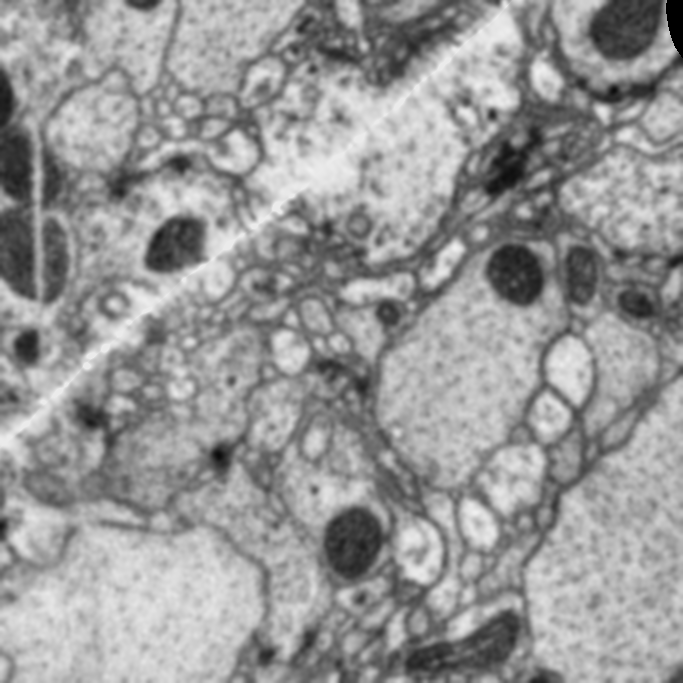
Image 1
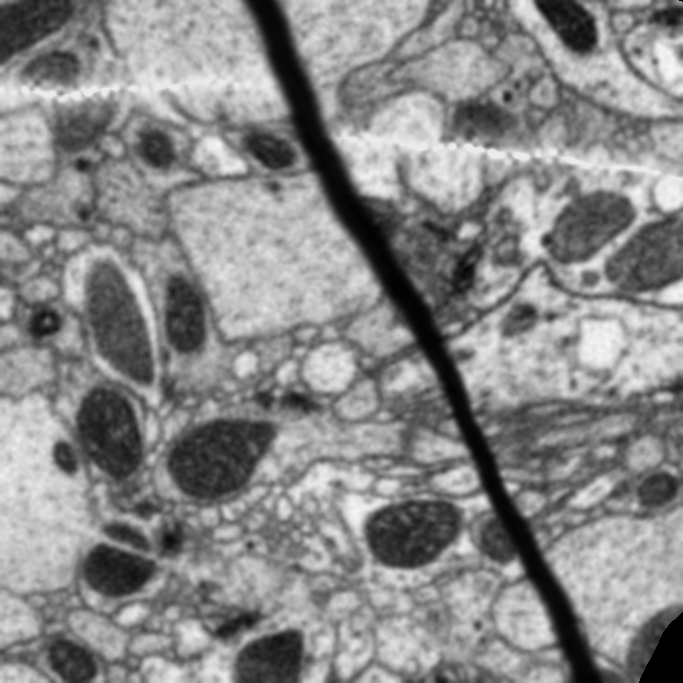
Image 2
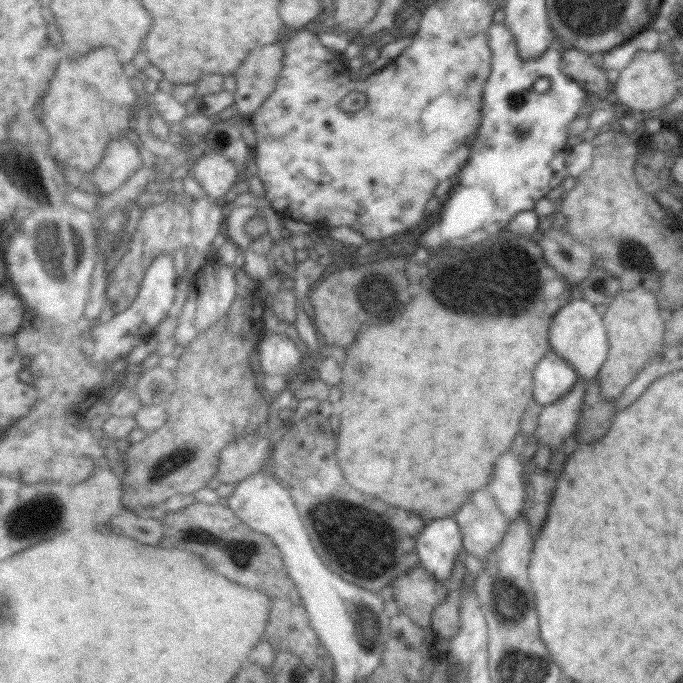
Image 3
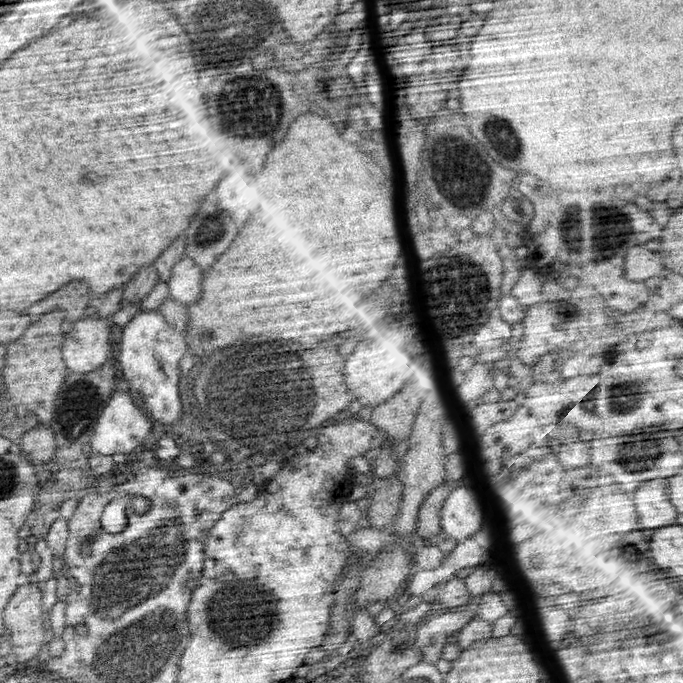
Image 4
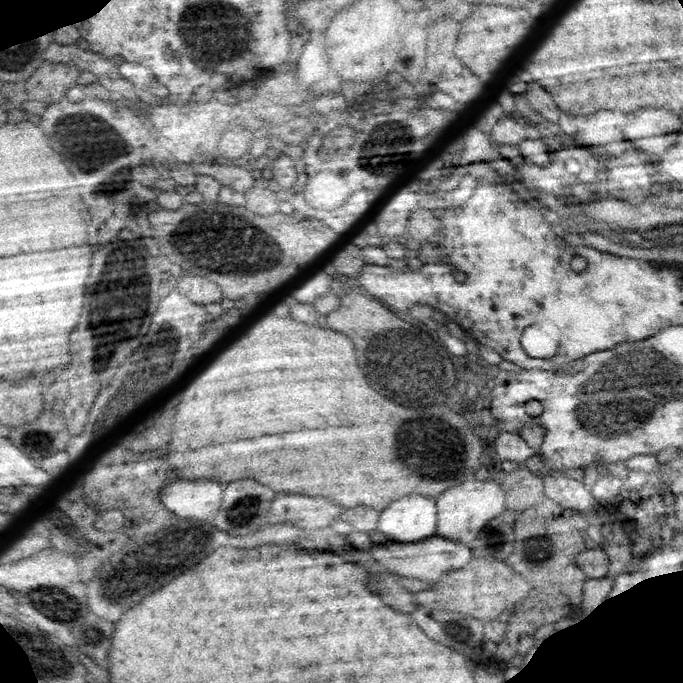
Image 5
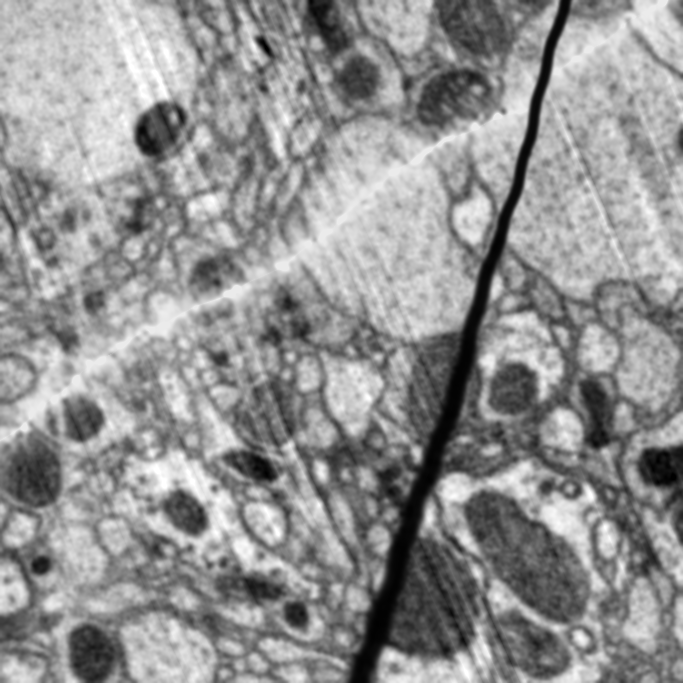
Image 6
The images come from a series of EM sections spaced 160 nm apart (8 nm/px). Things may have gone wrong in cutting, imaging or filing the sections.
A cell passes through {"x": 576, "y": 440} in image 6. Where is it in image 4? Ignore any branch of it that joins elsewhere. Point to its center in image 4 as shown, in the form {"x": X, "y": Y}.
{"x": 122, "y": 427}

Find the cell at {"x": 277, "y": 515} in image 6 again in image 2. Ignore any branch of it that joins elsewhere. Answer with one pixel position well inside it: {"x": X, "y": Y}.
{"x": 460, "y": 481}

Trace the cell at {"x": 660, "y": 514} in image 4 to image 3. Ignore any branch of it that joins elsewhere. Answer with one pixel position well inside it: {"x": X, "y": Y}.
{"x": 4, "y": 316}

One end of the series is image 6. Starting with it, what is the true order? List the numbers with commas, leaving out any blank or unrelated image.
6, 4, 2, 5, 3, 1

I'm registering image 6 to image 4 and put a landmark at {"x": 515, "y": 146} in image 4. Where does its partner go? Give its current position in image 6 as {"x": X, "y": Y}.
{"x": 151, "y": 133}

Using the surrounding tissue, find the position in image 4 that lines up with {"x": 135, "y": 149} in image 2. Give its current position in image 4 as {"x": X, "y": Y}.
{"x": 262, "y": 88}

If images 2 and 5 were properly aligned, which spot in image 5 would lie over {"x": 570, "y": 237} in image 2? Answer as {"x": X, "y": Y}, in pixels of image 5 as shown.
{"x": 597, "y": 404}

